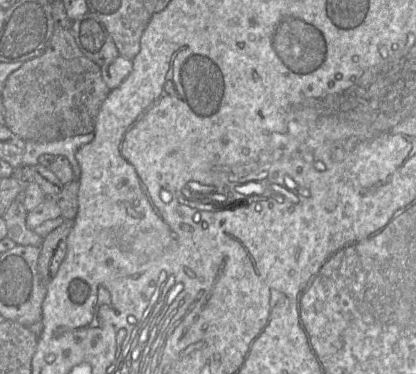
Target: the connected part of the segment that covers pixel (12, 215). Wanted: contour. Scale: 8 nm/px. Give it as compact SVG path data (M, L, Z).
M16 198L2 215L7 227L7 237L16 245L41 247L44 238L26 226L27 213L23 203Z

